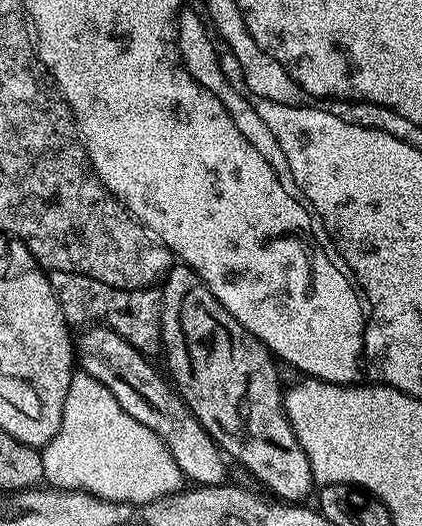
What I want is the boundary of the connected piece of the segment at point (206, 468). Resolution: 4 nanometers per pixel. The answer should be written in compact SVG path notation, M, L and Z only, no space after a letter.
M98 326L85 331L86 335L76 342L76 358L81 369L92 375L132 416L132 420L140 420L144 428L156 432L160 440L168 448L172 460L180 468L183 479L200 486L220 486L227 481L227 459L222 450L214 443L214 438L202 427L200 420L186 406L182 395L169 381L158 375L151 359L128 344L120 335L109 327Z

